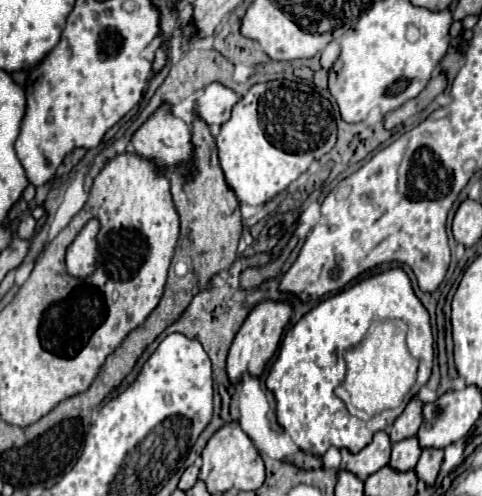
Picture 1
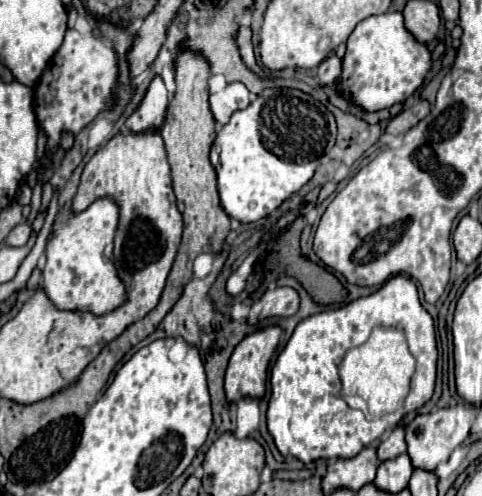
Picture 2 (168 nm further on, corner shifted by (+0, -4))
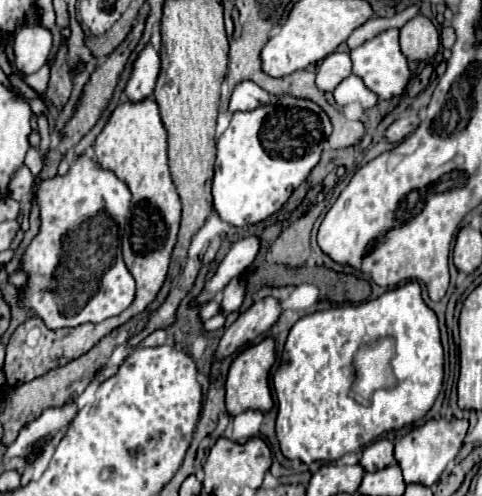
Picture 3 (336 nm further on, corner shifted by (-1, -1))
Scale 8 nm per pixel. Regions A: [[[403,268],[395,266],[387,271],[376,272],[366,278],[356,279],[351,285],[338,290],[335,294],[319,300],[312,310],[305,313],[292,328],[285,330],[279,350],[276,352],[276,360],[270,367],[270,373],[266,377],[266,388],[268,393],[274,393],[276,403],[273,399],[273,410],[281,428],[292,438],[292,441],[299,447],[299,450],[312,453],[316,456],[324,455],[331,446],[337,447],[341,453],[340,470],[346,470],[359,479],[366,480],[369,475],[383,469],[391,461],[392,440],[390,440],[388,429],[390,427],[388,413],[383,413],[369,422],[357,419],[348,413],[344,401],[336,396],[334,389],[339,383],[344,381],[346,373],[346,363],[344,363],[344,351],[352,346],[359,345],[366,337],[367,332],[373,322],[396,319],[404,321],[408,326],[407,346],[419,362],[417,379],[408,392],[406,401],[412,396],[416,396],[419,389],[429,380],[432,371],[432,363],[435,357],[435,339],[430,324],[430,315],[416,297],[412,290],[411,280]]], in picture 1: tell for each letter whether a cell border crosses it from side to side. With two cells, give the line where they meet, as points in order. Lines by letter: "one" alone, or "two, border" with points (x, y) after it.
A: two, border (387, 430), (379, 430), (367, 444), (355, 452), (345, 447), (341, 450)

